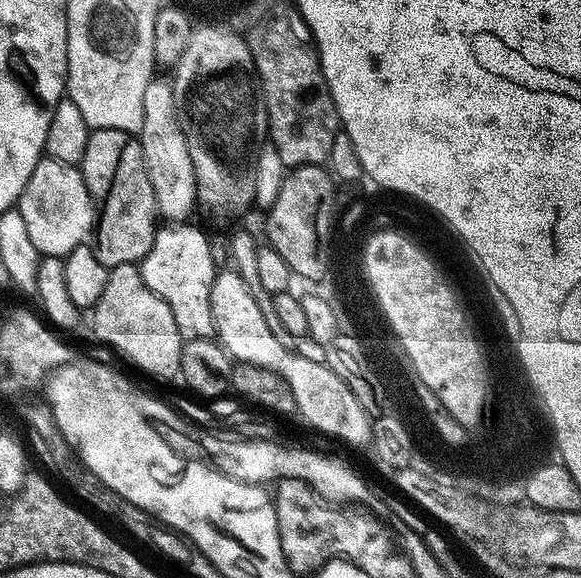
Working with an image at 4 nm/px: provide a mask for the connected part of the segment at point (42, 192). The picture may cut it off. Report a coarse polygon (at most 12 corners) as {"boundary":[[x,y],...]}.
{"boundary":[[41,158],[18,209],[42,256],[93,237],[79,166]]}

